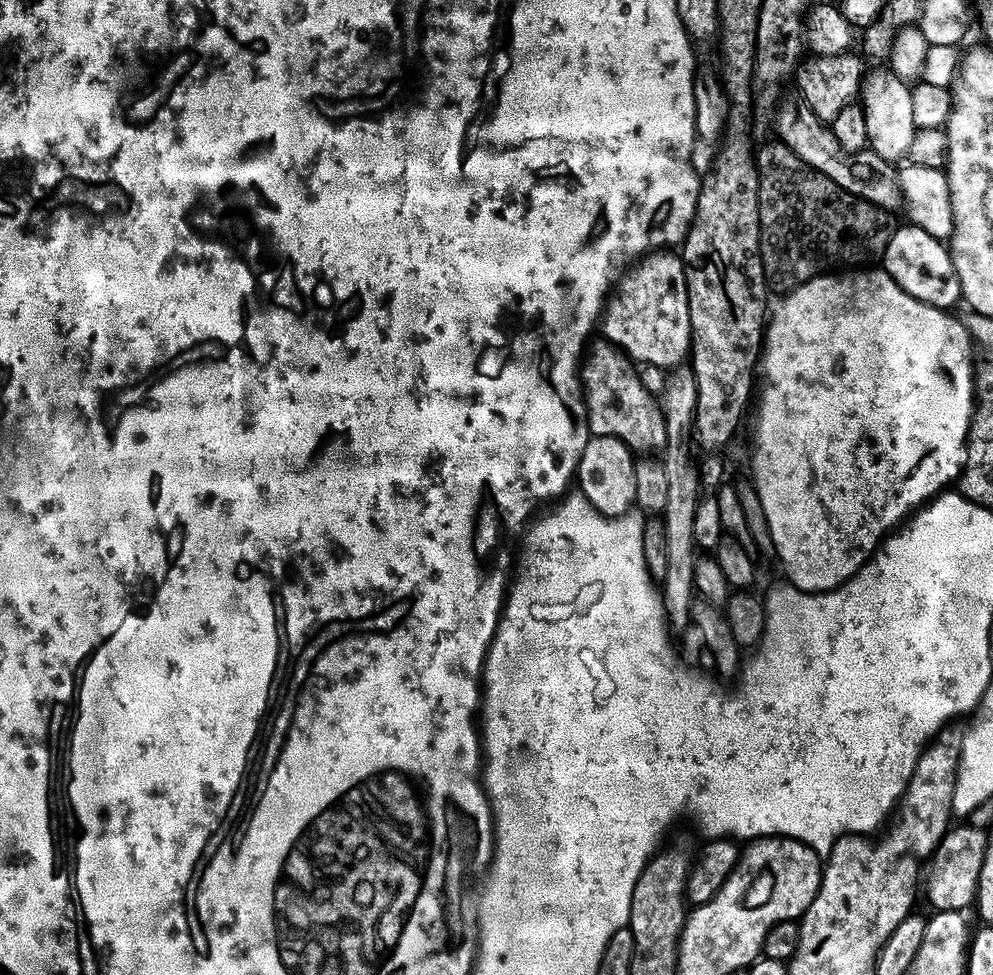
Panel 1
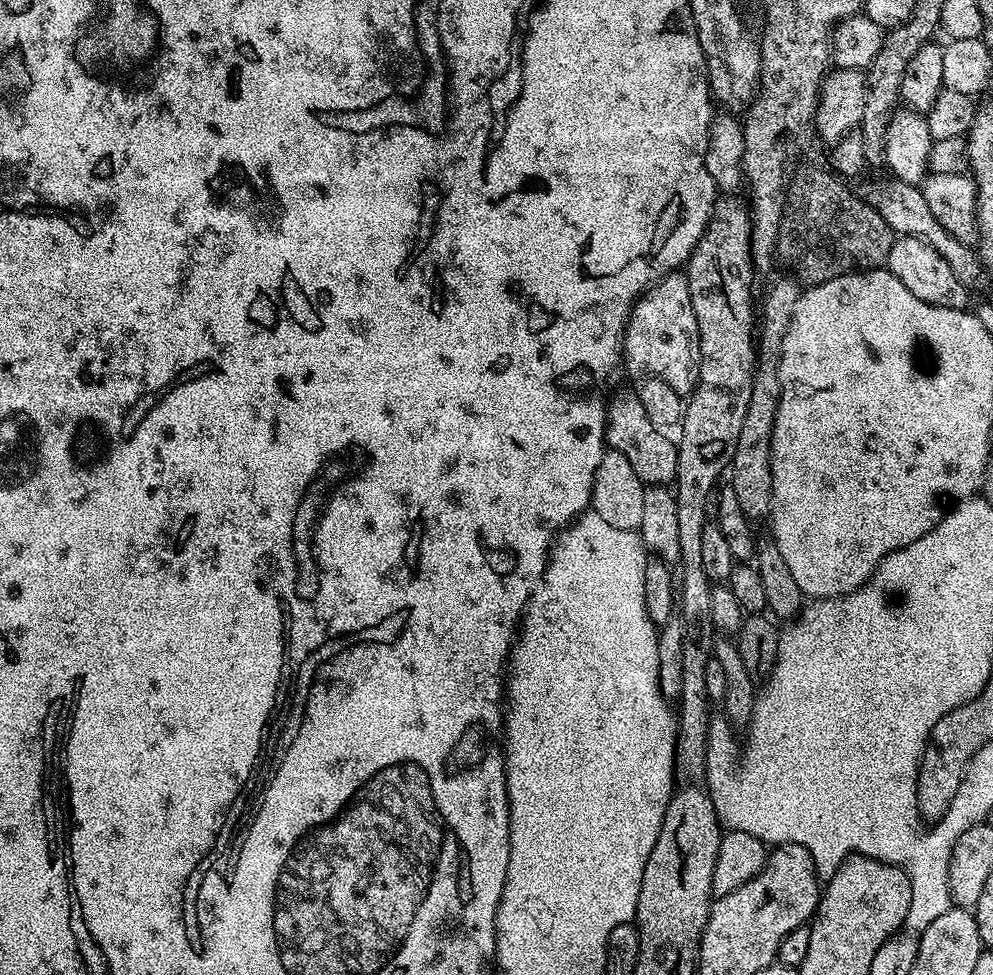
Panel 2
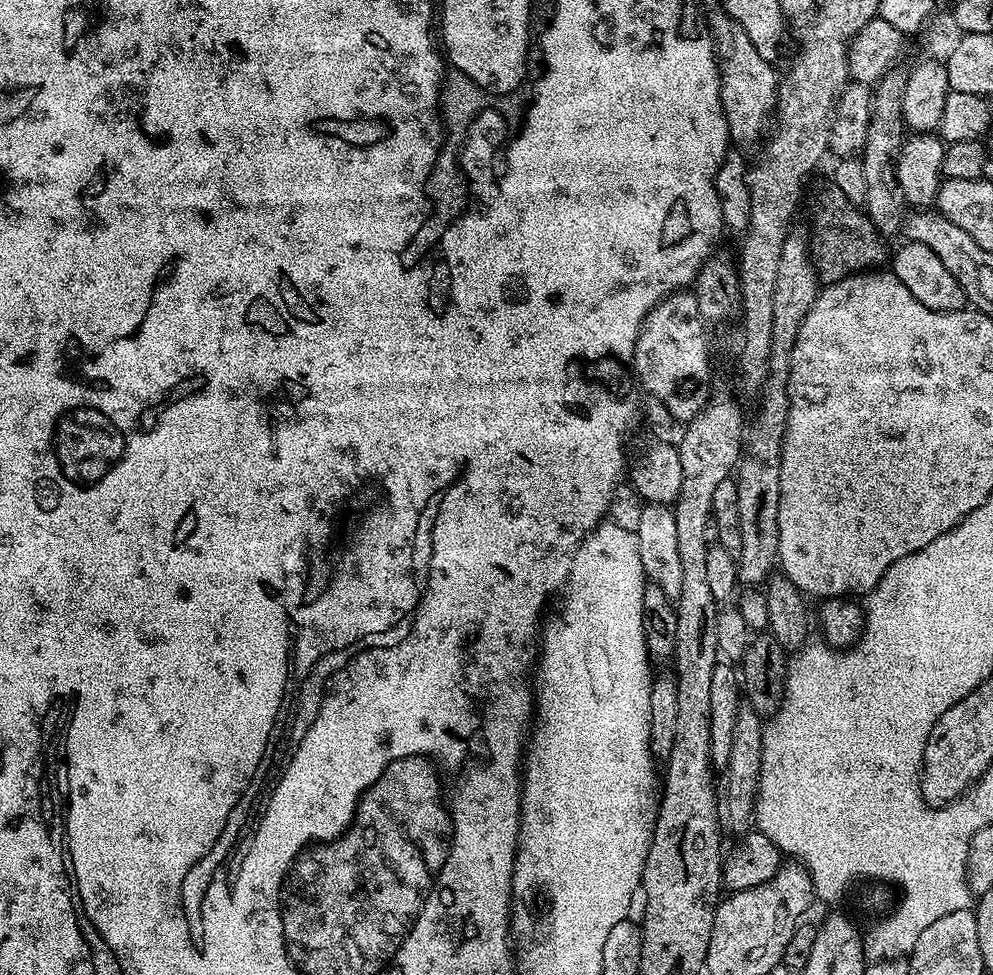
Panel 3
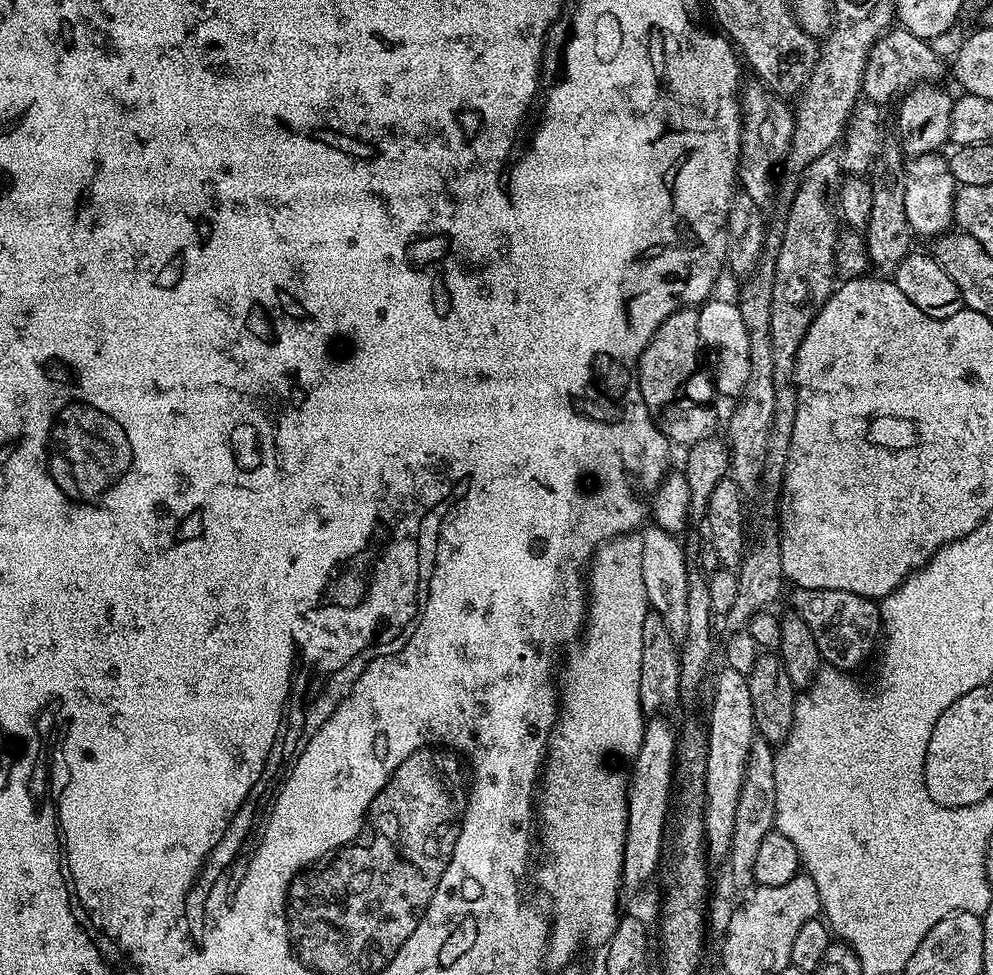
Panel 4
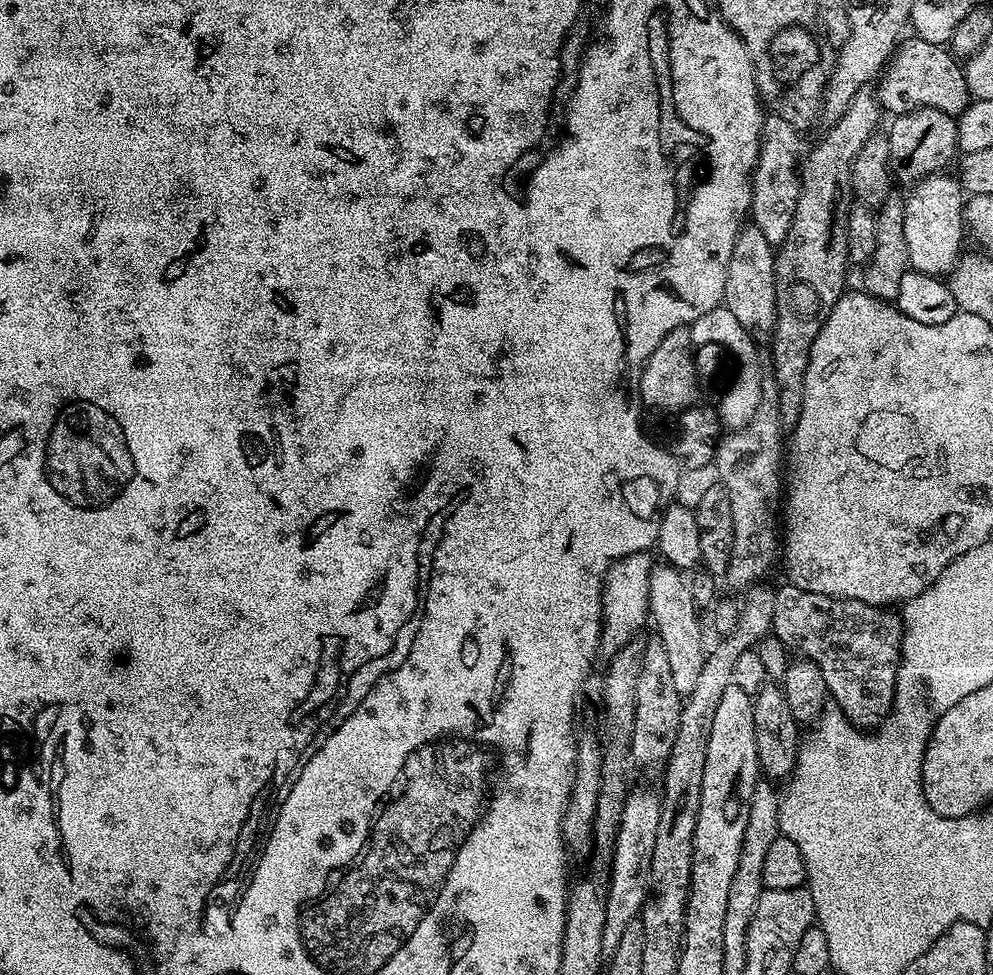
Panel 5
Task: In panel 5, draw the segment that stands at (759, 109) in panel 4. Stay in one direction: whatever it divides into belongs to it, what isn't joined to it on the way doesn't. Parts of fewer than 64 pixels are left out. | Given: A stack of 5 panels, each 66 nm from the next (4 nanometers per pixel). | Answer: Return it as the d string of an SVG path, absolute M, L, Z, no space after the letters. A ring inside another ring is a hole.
M768 114L763 117L760 125L760 149L758 150L756 164L751 171L752 207L750 209L750 220L751 223L758 226L758 230L762 230L762 234L766 237L766 242L770 242L773 246L780 245L786 238L786 234L790 230L792 215L798 206L798 194L800 193L800 170L798 165L802 160L800 136L801 133L798 129L790 126L790 122L786 122L786 118L775 114Z

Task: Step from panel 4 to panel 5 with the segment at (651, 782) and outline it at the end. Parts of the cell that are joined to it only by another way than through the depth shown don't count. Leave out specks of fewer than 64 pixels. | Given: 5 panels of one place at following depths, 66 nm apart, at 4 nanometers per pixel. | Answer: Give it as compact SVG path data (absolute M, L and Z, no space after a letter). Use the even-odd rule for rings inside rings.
M629 791L620 825L616 831L616 845L612 848L612 863L608 874L606 922L602 930L602 954L610 958L618 950L622 930L640 915L650 882L650 858L654 858L654 838L658 834L660 796L652 792Z

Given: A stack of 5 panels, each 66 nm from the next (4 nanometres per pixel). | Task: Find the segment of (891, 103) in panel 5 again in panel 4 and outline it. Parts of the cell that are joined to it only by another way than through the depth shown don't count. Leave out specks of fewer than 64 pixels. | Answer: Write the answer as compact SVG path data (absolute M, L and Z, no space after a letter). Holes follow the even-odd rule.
M893 26L884 35L879 36L875 46L870 50L866 70L864 71L863 95L881 106L887 100L895 101L903 97L918 84L939 81L944 72L944 64L929 41L910 34L907 26Z

